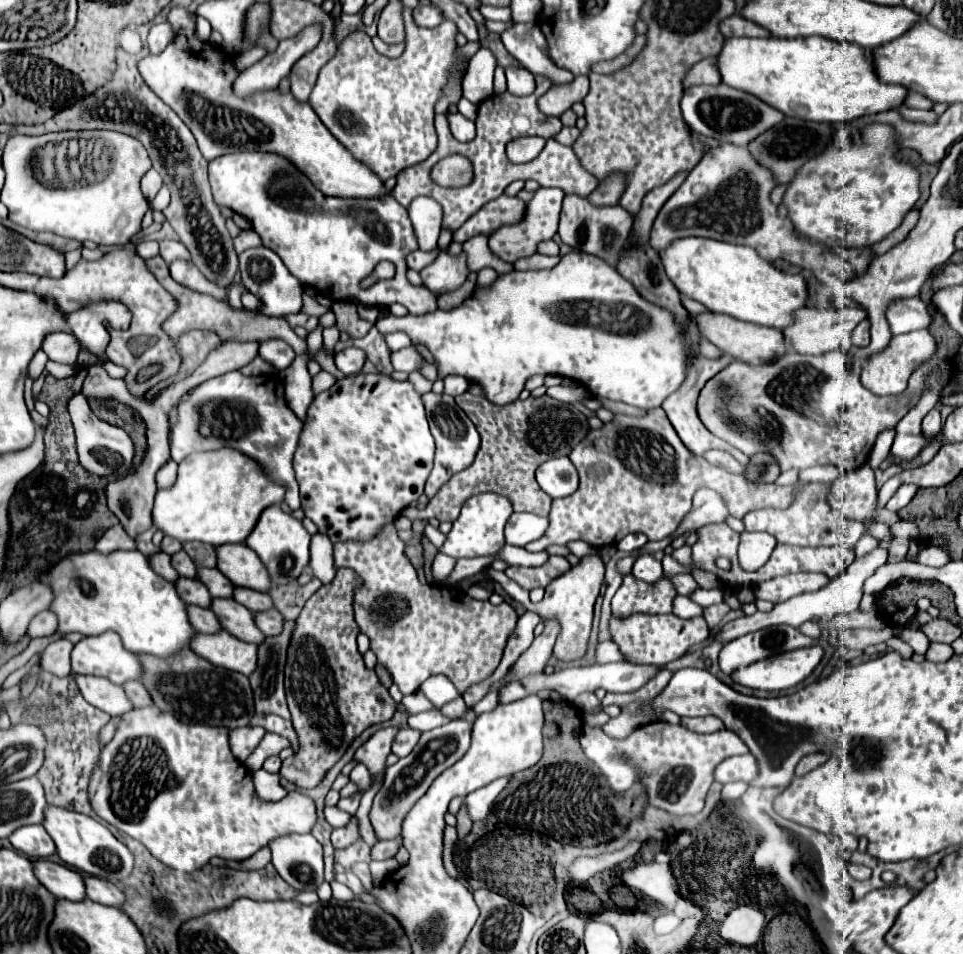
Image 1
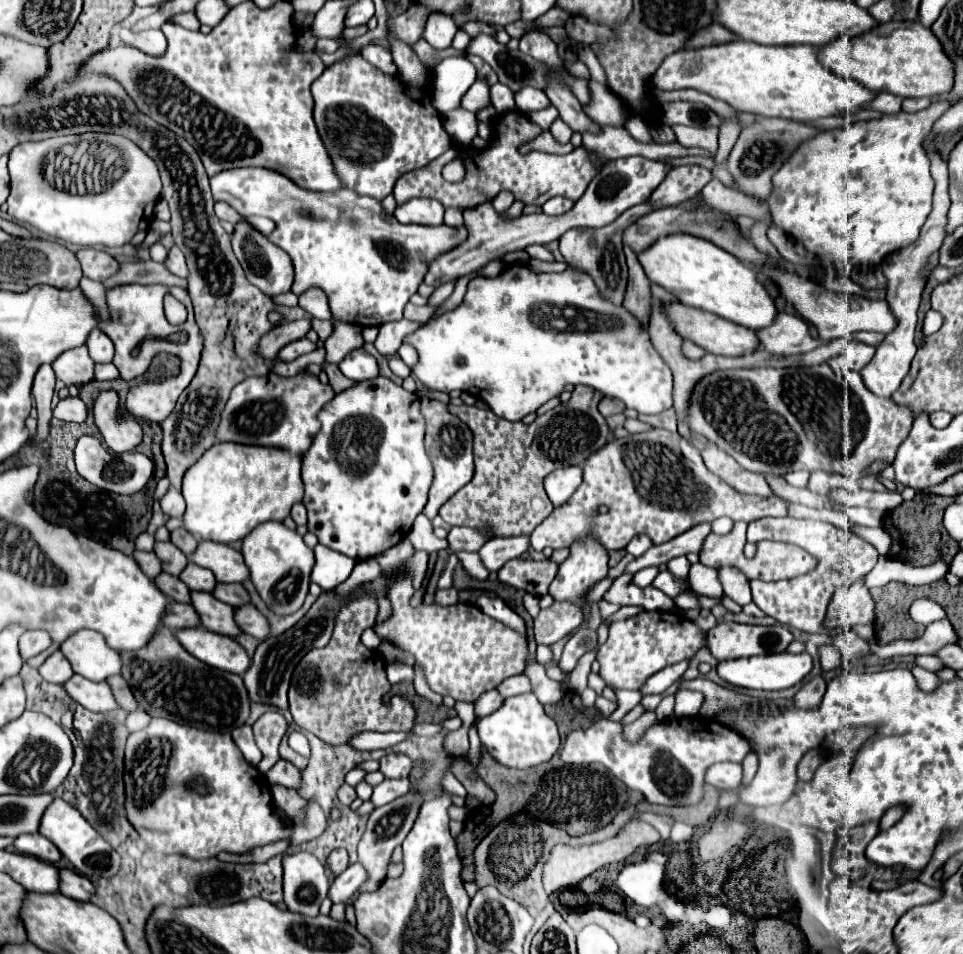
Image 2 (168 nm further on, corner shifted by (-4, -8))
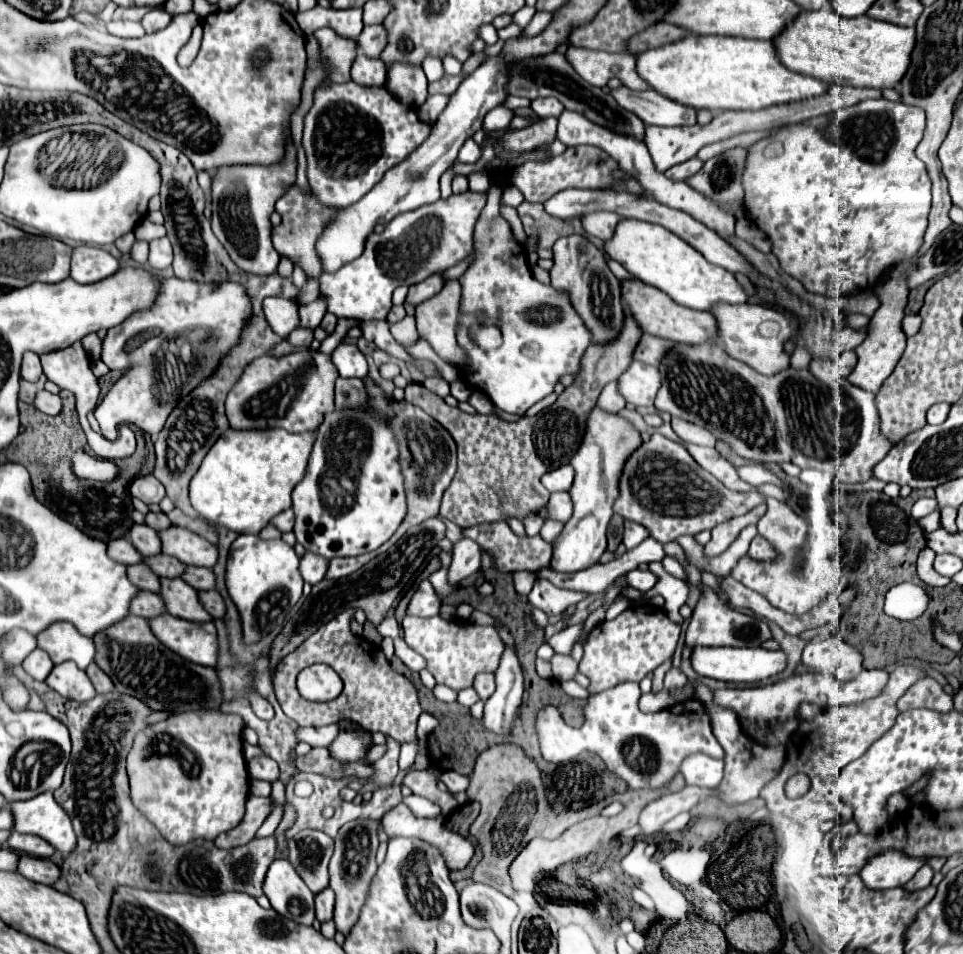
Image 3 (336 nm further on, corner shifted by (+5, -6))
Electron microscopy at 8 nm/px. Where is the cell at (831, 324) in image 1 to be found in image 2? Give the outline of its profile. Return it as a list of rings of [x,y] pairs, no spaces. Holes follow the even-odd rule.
[[[779,312],[771,328],[755,330],[755,334],[759,334],[759,344],[763,344],[759,350],[775,356],[807,354],[809,350],[825,344],[823,340],[809,336],[809,324],[801,316],[787,312]]]

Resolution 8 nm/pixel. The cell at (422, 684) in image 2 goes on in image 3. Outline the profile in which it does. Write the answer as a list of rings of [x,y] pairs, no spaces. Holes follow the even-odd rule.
[[[396,638],[396,640],[394,640],[394,648],[396,648],[396,656],[398,656],[412,672],[420,672],[420,670],[426,666],[424,658],[422,658],[418,652],[414,652],[404,640]]]

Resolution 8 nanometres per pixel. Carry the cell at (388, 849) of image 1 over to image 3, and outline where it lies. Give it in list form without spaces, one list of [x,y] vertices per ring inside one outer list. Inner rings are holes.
[[[324,888],[322,892],[316,894],[316,918],[320,922],[330,920],[332,918],[332,910],[334,910],[334,890]]]

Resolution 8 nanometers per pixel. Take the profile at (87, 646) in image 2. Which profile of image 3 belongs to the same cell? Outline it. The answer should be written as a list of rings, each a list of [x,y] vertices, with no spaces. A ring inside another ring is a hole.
[[[56,622],[36,638],[38,648],[46,650],[54,664],[72,660],[78,664],[80,670],[86,670],[96,658],[96,646],[92,638],[82,636],[70,622]]]

